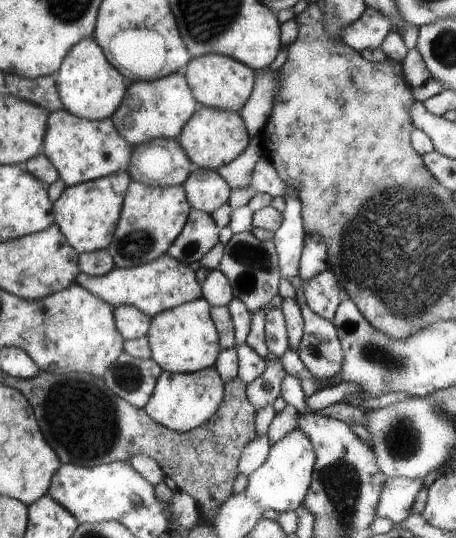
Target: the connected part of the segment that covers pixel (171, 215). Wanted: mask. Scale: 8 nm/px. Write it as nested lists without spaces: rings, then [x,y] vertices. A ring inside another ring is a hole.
[[[132,179],[125,193],[114,237],[107,247],[116,266],[136,267],[167,253],[184,229],[192,210],[183,184],[159,188]]]

